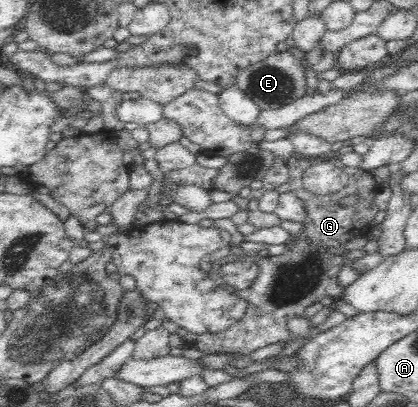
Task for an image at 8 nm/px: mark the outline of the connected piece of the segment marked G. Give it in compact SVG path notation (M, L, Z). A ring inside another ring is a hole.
M294 154L291 156L287 165L290 173L288 177L290 191L304 203L305 210L307 211L308 222L306 223L306 229L302 233L302 236L295 236L292 242L294 243L293 246L291 242L287 242L288 250L282 255L259 257L249 254L247 256L259 265L260 272L251 287L248 287L246 290L235 291L239 297L242 297L246 301L249 308L247 308L243 319L233 325L233 327L216 334L195 335L183 328L179 328L178 325L175 325L175 323L165 318L162 321L162 327L170 334L178 333L178 335L184 339L183 347L199 349L199 351L205 353L205 355L219 355L219 353L240 353L241 356L249 355L256 349L265 347L266 345L285 343L285 341L291 339L293 334L287 330L287 321L289 321L291 317L301 317L309 305L321 301L325 295L332 295L334 298L339 298L342 295L342 289L339 287L339 283L337 283L337 274L346 261L339 254L334 255L327 252L327 247L341 248L347 241L355 239L355 236L365 236L368 231L369 222L371 222L378 213L374 197L379 193L381 185L375 182L374 176L361 172L359 168L351 169L351 167L347 167L348 184L342 190L339 190L331 196L311 194L304 188L304 181L302 180L305 167L307 167L307 165L305 165L307 161L311 161L311 158L297 158ZM348 195L354 195L356 197L354 205L345 206L345 203L342 203L342 199Z

